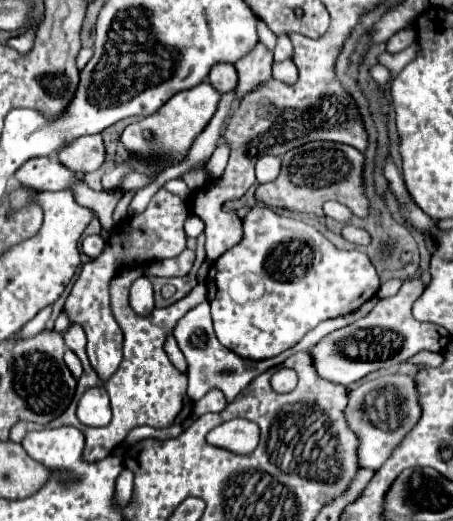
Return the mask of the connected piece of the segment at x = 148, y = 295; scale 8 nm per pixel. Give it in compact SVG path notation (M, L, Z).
M144 276L136 278L130 286L130 306L138 316L148 316L156 306L154 306L154 290L152 282Z

